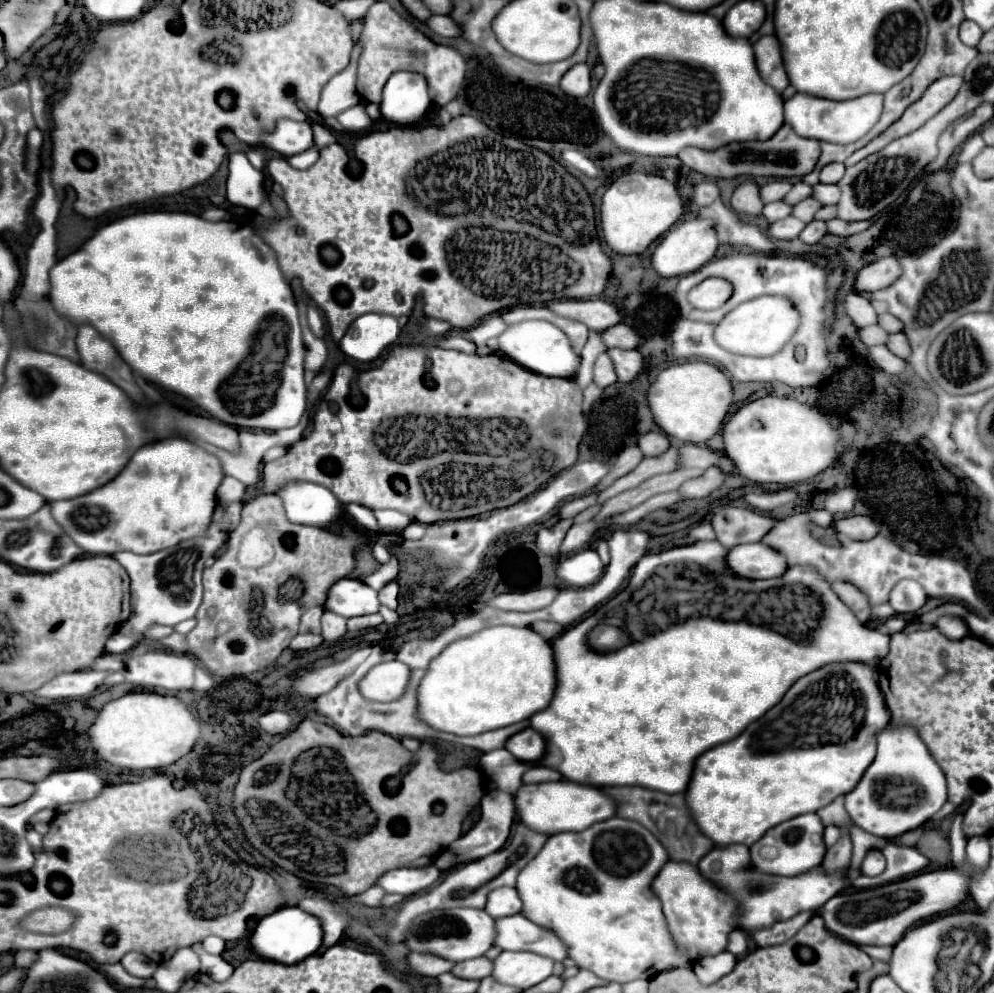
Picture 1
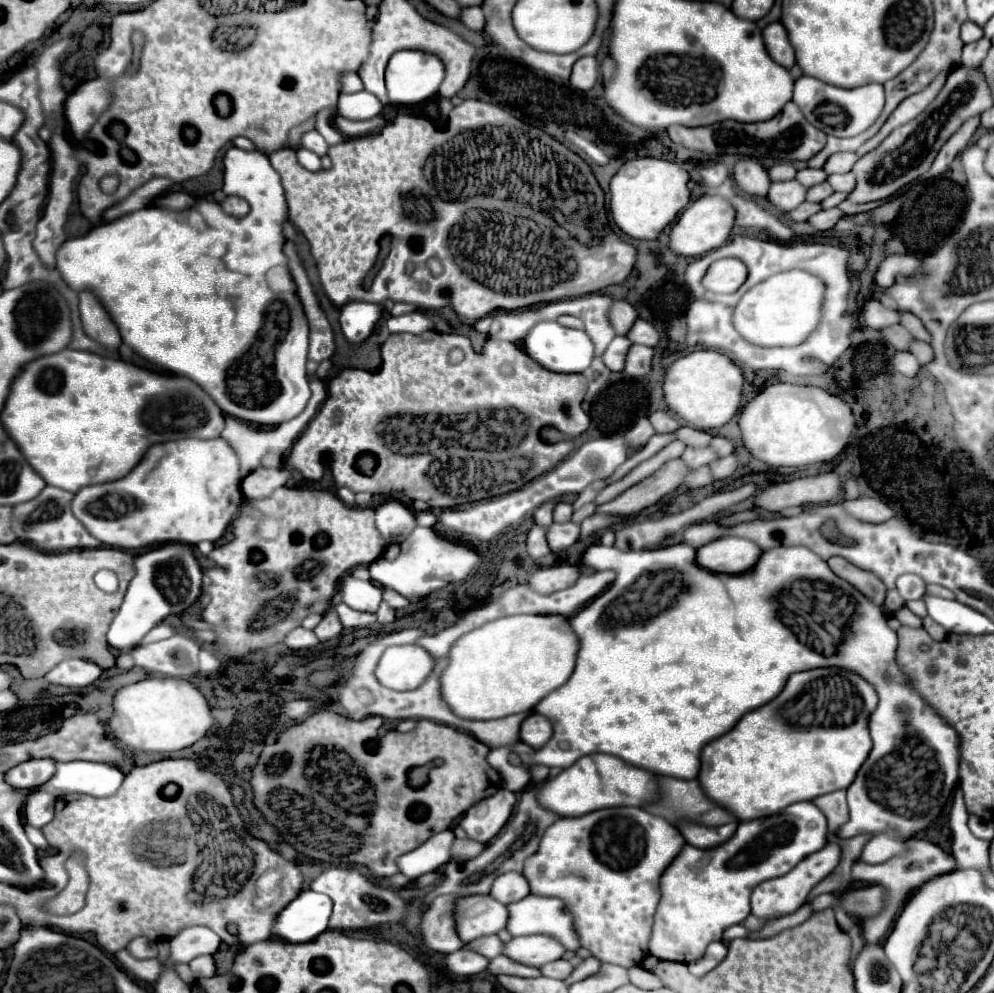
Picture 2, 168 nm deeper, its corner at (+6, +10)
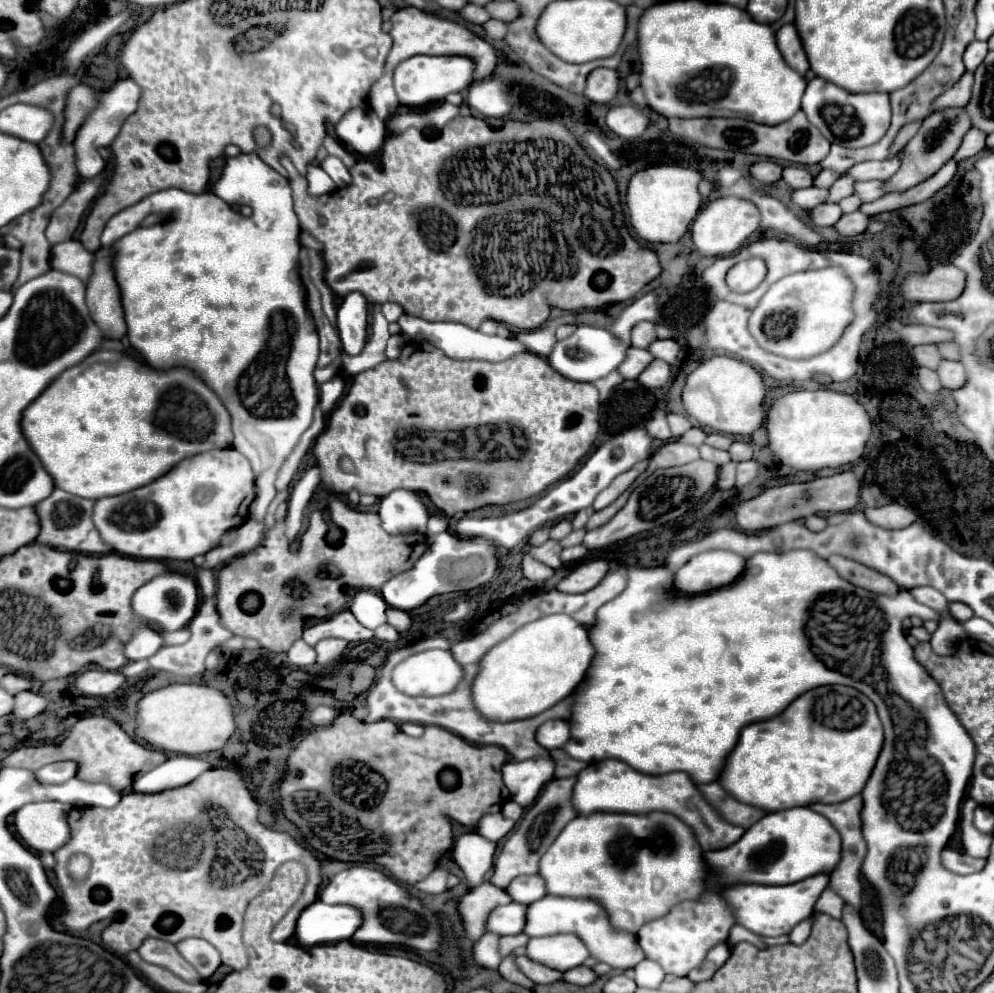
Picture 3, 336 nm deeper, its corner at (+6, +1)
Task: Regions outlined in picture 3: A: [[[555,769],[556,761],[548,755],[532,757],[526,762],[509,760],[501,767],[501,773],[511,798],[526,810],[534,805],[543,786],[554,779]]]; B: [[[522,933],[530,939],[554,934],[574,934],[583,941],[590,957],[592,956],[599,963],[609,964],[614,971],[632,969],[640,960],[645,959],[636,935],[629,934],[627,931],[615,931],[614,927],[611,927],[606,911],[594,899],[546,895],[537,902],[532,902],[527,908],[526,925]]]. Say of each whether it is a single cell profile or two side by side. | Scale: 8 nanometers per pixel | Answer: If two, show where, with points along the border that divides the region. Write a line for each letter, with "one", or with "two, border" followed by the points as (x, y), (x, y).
A: one
B: one

